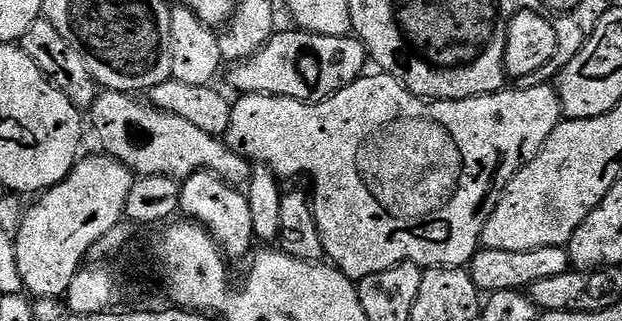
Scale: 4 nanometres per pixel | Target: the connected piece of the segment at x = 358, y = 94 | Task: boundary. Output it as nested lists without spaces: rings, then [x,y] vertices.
[[[377,71],[374,74],[374,77],[369,77],[370,75],[358,77],[325,101],[300,101],[267,93],[247,93],[238,96],[236,98],[238,101],[232,102],[230,119],[223,140],[229,148],[243,155],[250,163],[265,165],[278,179],[297,177],[300,173],[306,173],[313,180],[311,204],[315,223],[319,227],[319,235],[323,239],[325,256],[350,282],[362,281],[367,275],[375,275],[375,271],[387,271],[387,267],[395,267],[401,261],[413,261],[422,267],[468,266],[481,245],[481,233],[485,229],[487,219],[493,214],[494,207],[499,203],[503,191],[526,160],[534,157],[545,146],[555,127],[563,120],[561,100],[556,88],[552,84],[529,85],[526,89],[501,87],[496,93],[484,93],[462,101],[435,101],[416,97],[410,89],[403,87],[388,73]]]

